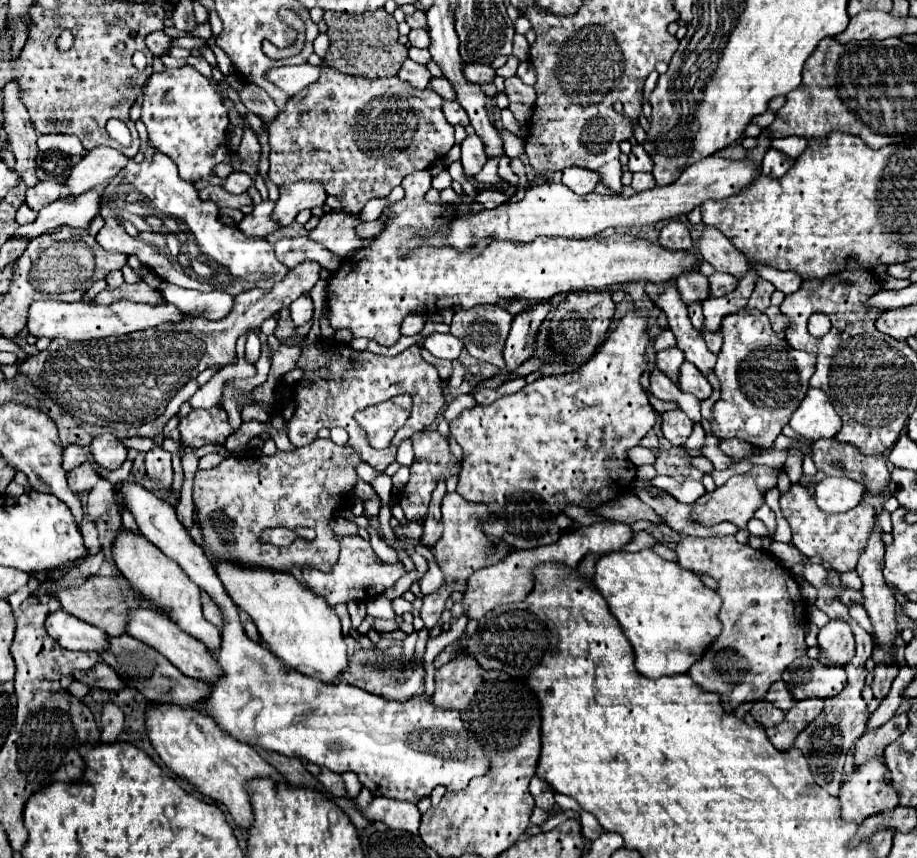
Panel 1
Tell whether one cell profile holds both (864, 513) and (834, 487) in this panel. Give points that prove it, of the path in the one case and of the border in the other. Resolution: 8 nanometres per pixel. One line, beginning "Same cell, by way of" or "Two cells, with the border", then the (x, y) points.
Two cells, with the border (814, 487), (814, 498), (817, 506), (829, 514), (846, 513), (851, 509), (855, 509), (865, 497)

